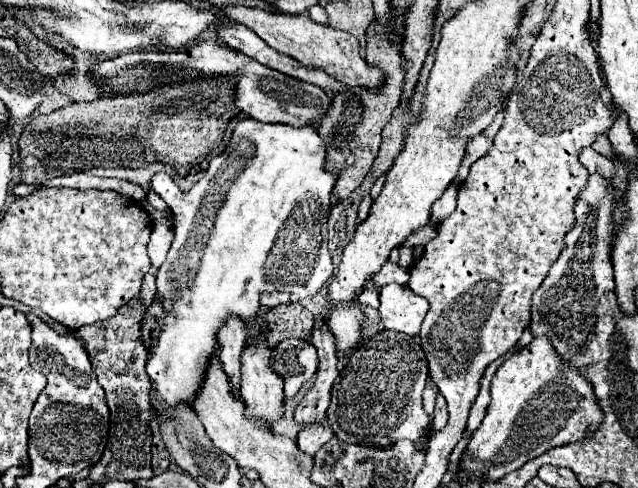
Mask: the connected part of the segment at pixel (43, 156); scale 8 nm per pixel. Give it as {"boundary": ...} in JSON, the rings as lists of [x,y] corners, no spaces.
{"boundary":[[[204,76],[146,94],[104,96],[96,102],[68,104],[46,116],[36,116],[26,124],[18,140],[18,182],[42,184],[56,176],[84,172],[90,168],[90,162],[102,160],[126,168],[164,162],[176,168],[180,176],[186,176],[222,144],[228,122],[240,114],[234,98],[236,78]]]}

